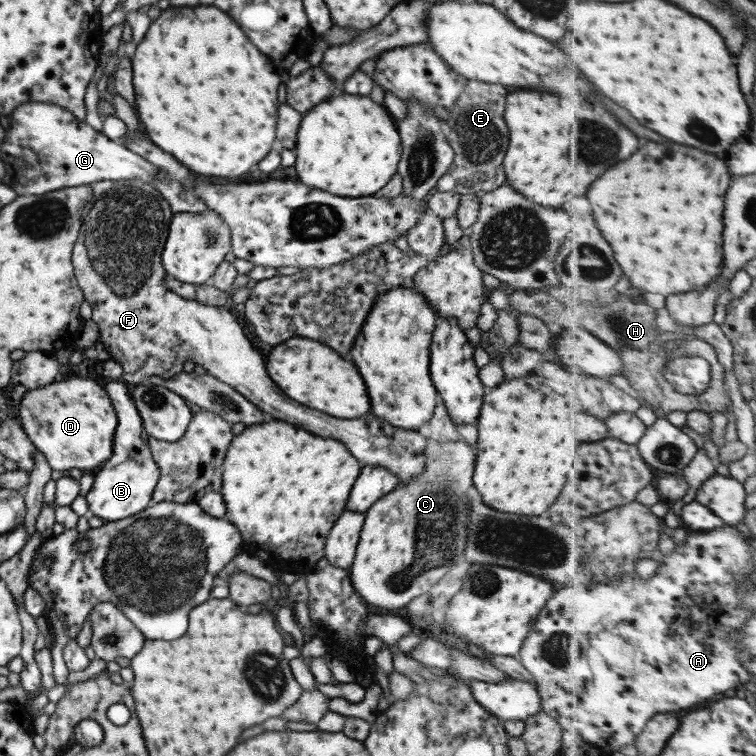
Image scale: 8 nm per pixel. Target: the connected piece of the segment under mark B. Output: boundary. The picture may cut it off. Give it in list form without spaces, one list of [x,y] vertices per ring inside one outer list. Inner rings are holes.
[[[107,380],[103,388],[111,398],[111,404],[117,412],[117,426],[113,435],[113,450],[111,458],[105,464],[99,466],[93,475],[91,488],[84,498],[88,509],[88,515],[100,518],[103,522],[121,520],[141,512],[149,506],[150,498],[160,475],[160,470],[150,455],[150,450],[145,444],[145,435],[142,428],[142,420],[137,414],[133,401],[129,400],[129,390],[126,383],[121,380]]]

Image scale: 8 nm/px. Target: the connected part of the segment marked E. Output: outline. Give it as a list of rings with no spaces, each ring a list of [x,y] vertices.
[[[467,81],[456,98],[449,116],[443,121],[444,134],[453,151],[453,160],[436,182],[436,192],[456,192],[458,195],[489,192],[505,184],[502,158],[508,143],[508,128],[503,111],[506,91],[495,83]]]

